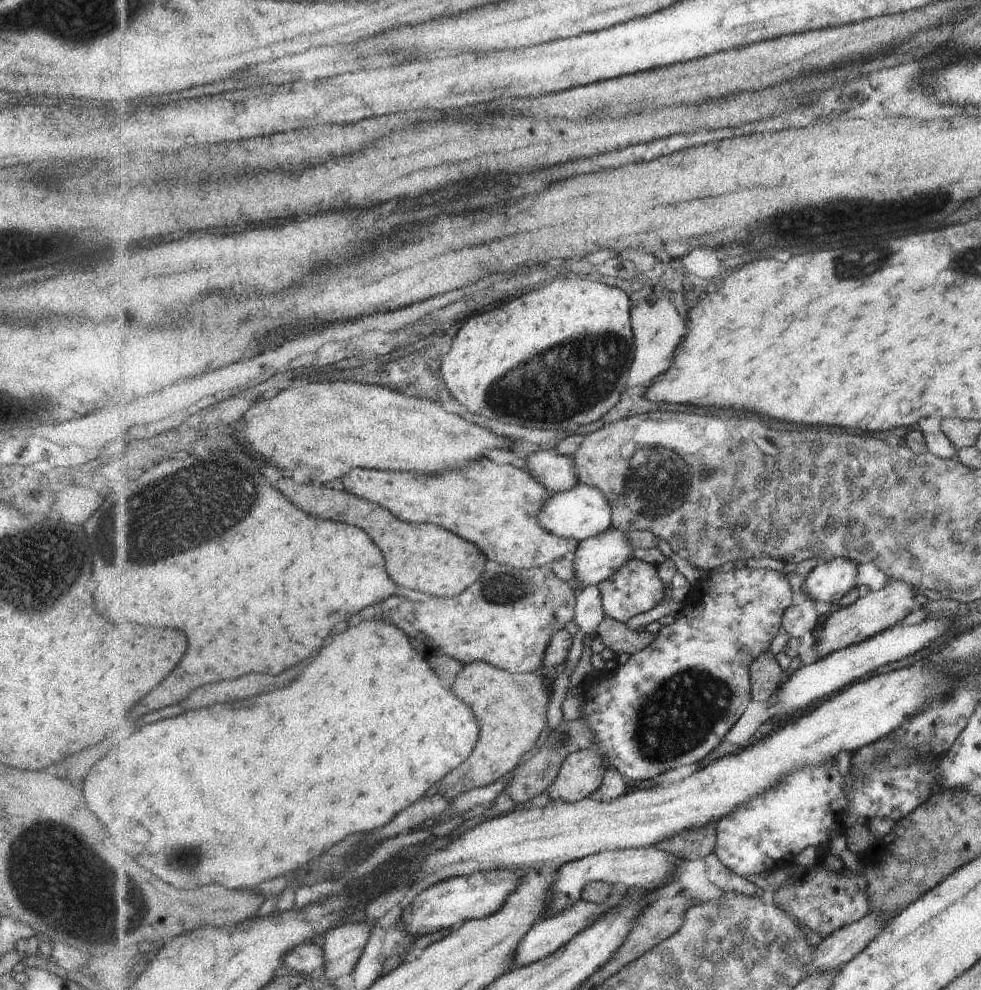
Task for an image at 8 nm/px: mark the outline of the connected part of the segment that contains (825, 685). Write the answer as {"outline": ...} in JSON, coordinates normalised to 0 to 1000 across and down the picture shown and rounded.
{"outline":[[[943,626],[928,632],[913,632],[904,635],[890,644],[881,646],[876,651],[855,656],[849,661],[835,666],[826,672],[817,672],[804,685],[792,702],[792,709],[796,711],[794,723],[806,723],[813,719],[813,723],[825,719],[829,713],[834,713],[837,705],[851,702],[863,695],[865,692],[879,687],[884,680],[893,678],[895,675],[914,669],[918,665],[925,665],[933,657],[945,653],[949,646],[959,642],[965,632],[963,626]]]}

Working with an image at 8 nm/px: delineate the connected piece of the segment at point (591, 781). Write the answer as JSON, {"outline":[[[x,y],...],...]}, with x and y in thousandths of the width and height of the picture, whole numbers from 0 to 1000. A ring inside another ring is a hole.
{"outline":[[[606,758],[582,761],[573,772],[564,794],[558,798],[562,809],[590,810],[613,796],[620,770]]]}

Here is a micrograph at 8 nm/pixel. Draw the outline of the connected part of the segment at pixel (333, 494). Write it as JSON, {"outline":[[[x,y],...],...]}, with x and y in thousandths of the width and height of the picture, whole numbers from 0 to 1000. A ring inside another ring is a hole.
{"outline":[[[296,483],[284,484],[280,493],[288,495],[288,499],[293,499],[293,503],[297,503],[298,508],[318,521],[321,519],[323,523],[362,529],[374,535],[374,539],[378,539],[378,543],[382,543],[382,549],[390,556],[398,583],[412,597],[424,602],[445,604],[466,602],[482,592],[495,578],[497,562],[484,549],[464,541],[462,537],[450,531],[409,527],[397,515],[354,494],[344,495],[329,490],[321,492],[316,487],[306,489]]]}

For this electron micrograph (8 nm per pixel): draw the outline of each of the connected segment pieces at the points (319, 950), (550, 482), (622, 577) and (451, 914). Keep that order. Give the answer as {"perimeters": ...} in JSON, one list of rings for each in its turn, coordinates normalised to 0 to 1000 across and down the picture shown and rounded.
{"perimeters":[[[[325,952],[309,953],[297,959],[290,968],[290,974],[305,982],[305,984],[319,984],[323,980],[332,980],[331,962]]],[[[551,453],[540,459],[536,466],[539,477],[563,499],[581,496],[590,488],[583,462]]],[[[646,563],[642,564],[625,582],[618,584],[611,592],[614,600],[614,609],[618,622],[622,622],[639,630],[647,620],[660,618],[676,608],[678,604],[678,590],[672,584],[672,578],[665,569],[660,569]]],[[[521,878],[492,880],[477,886],[464,886],[455,890],[439,892],[429,900],[419,913],[410,916],[408,930],[419,944],[428,945],[435,941],[448,941],[464,933],[475,932],[482,928],[491,928],[508,922],[516,909],[532,893],[532,882]]]]}

